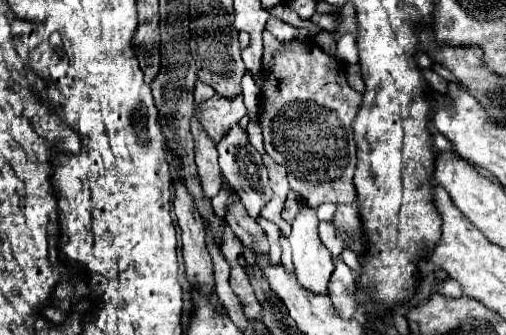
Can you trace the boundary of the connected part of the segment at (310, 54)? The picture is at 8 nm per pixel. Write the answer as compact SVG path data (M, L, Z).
M263 31L263 85L261 85L261 127L265 137L265 153L287 167L291 189L305 199L313 209L321 203L357 203L357 193L353 187L353 173L357 165L355 141L351 131L351 121L361 107L361 93L353 91L347 83L343 65L321 51L315 43L285 43L285 47L269 33Z

